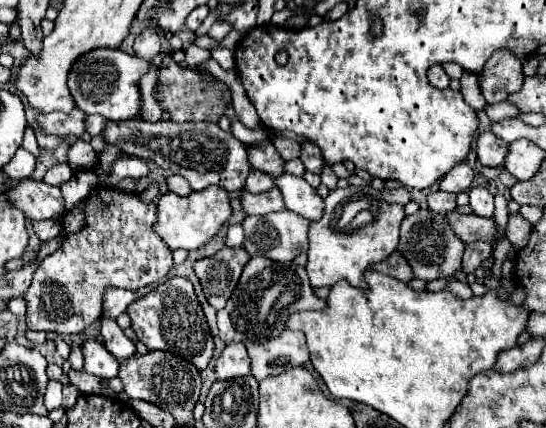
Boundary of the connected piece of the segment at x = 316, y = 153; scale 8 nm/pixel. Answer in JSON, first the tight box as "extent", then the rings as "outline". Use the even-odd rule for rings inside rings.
{"extent":[301,143,323,173],"outline":[[[301,143],[301,163],[305,165],[307,171],[313,171],[313,173],[321,173],[323,169],[323,161],[321,161],[321,151],[317,149],[317,145],[313,143]]]}

